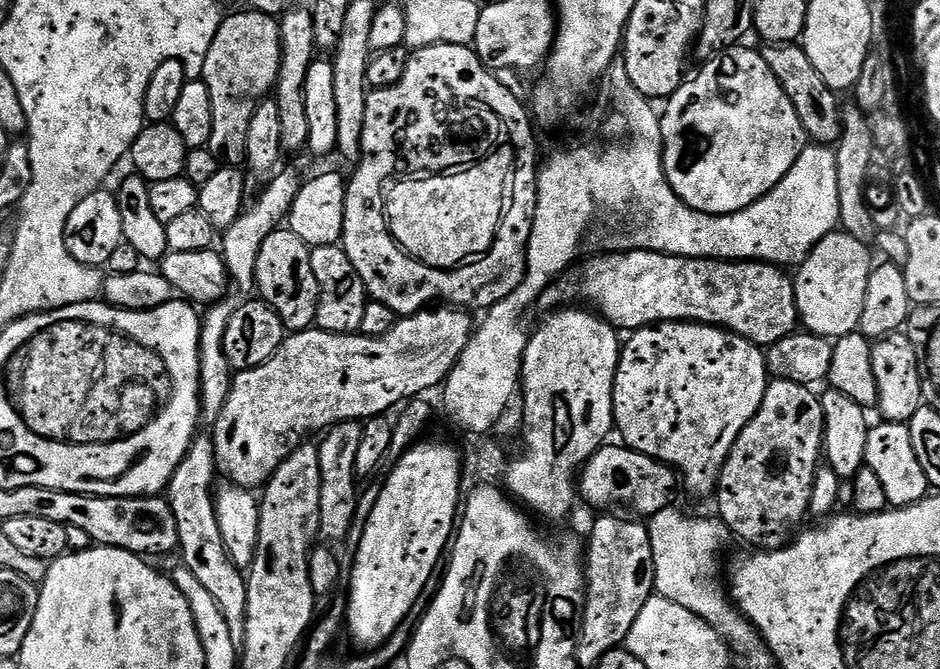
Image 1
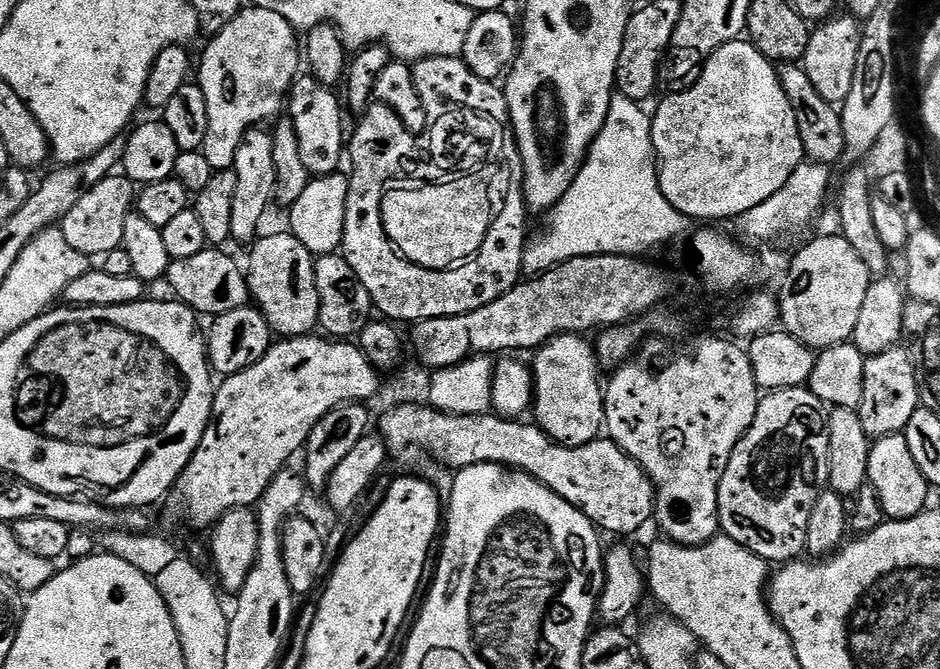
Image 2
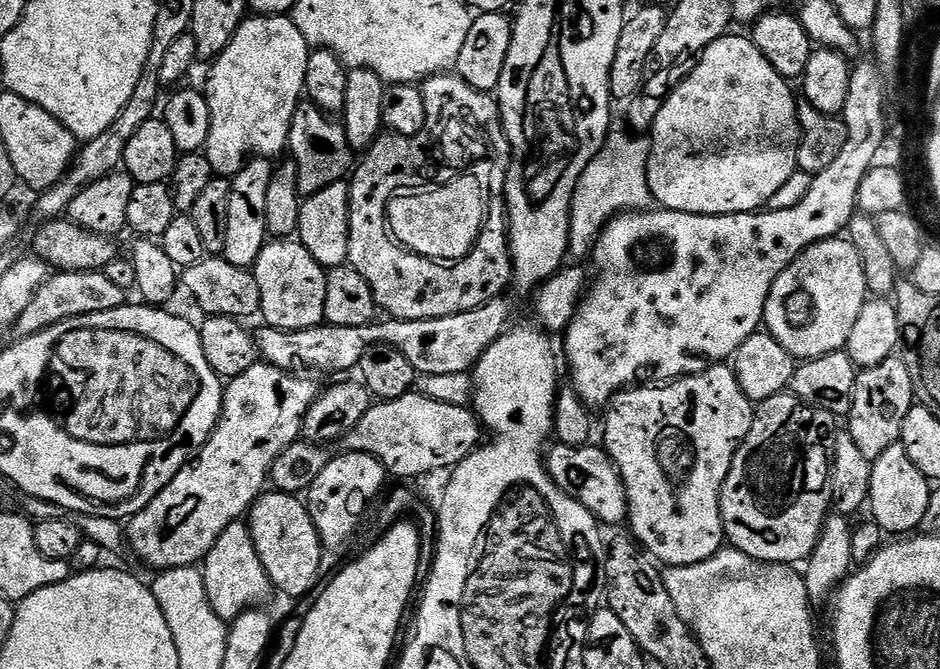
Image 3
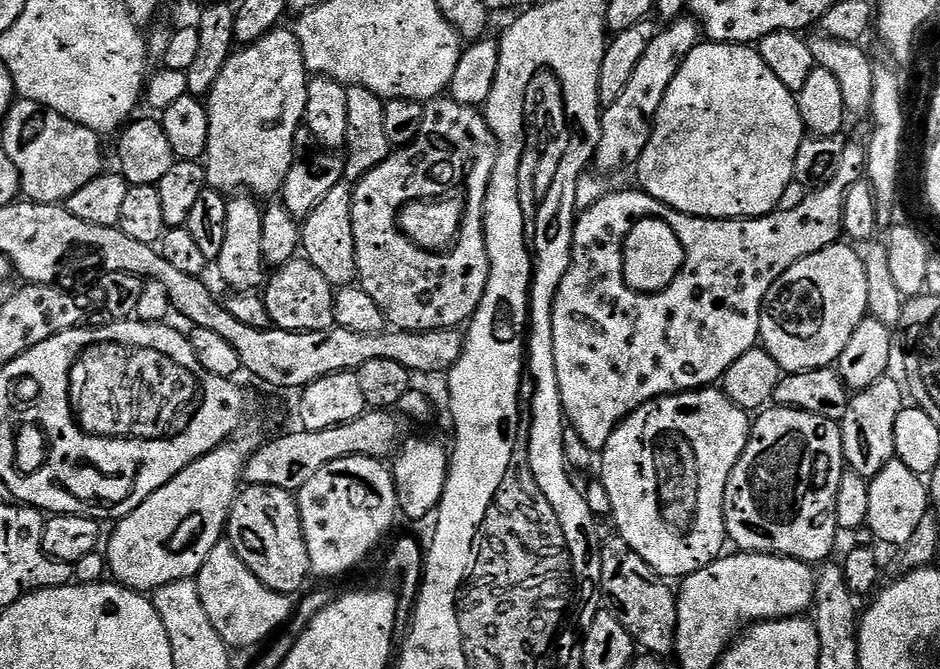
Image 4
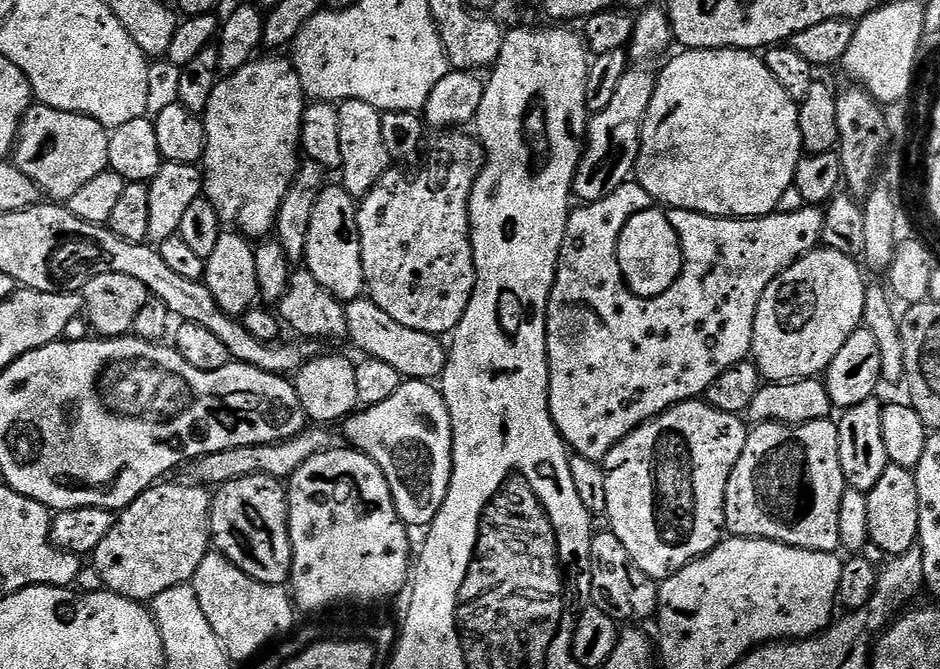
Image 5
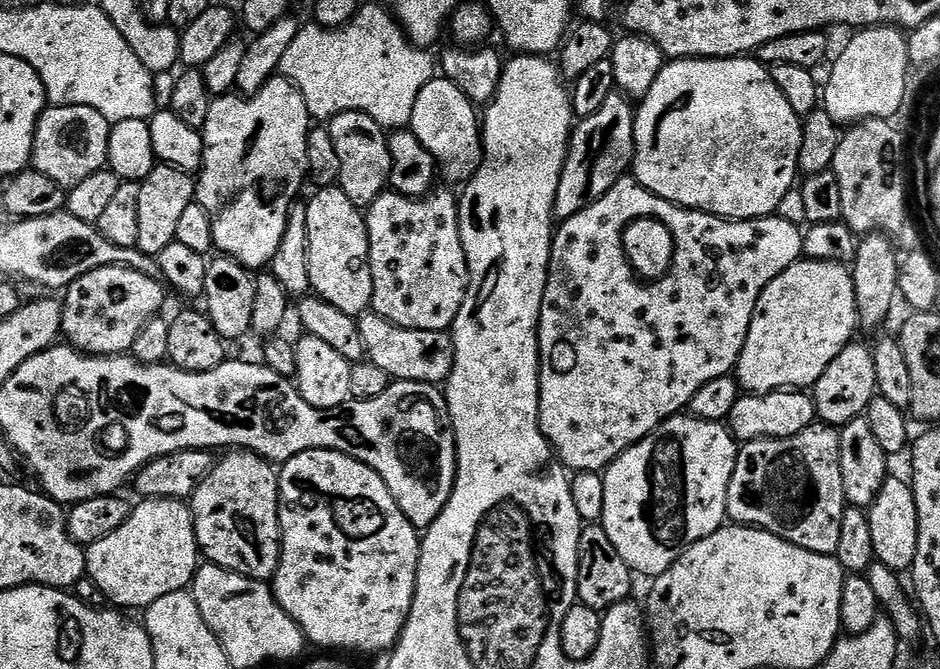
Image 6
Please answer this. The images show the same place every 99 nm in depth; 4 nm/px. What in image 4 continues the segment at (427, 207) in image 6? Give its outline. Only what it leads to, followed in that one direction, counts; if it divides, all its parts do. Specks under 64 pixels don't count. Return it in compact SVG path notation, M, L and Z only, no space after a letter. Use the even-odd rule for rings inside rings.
M437 98L431 101L430 110L424 112L422 126L419 128L419 134L417 134L416 139L410 144L405 144L403 148L395 149L391 156L385 158L378 166L374 166L362 179L355 181L352 194L352 225L354 226L358 284L359 287L364 289L366 294L370 294L370 298L374 298L374 302L380 307L380 312L384 315L385 321L393 329L401 332L429 332L430 330L438 330L439 328L459 329L461 326L467 325L468 321L472 319L472 315L478 310L478 306L482 302L482 294L486 290L486 282L490 278L492 267L488 261L488 251L484 245L484 203L486 202L488 186L484 182L476 185L476 179L480 176L480 168L484 168L484 170L491 170L493 168L496 164L497 151L496 136L490 130L483 111L477 110L470 104L459 104L459 102L451 98ZM448 200L452 200L452 204L460 204L460 214L464 217L464 221L460 224L460 233L457 234L451 247L444 251L430 252L428 249L419 248L418 245L411 242L396 244L396 236L398 237L397 210L403 210L407 204L419 207L420 204L448 204Z

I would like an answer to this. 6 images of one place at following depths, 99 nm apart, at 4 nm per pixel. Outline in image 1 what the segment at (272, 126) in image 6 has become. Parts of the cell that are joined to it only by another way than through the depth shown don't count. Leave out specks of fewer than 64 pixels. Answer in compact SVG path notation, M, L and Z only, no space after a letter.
M247 10L225 15L218 34L206 54L204 85L210 90L212 129L207 148L224 166L236 166L244 160L246 130L254 110L275 89L280 69L280 25L277 17Z

